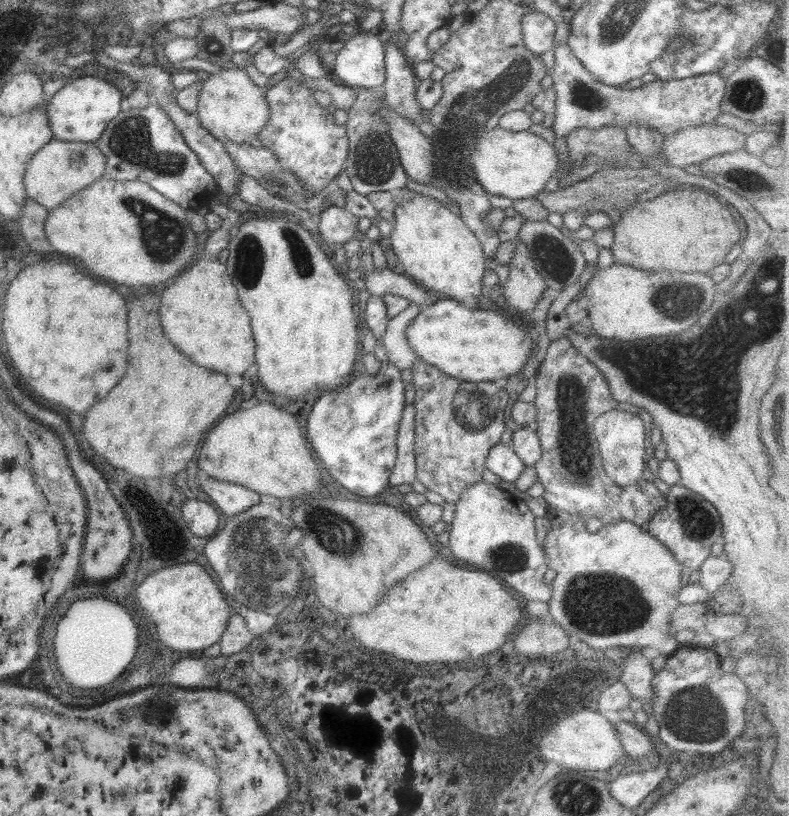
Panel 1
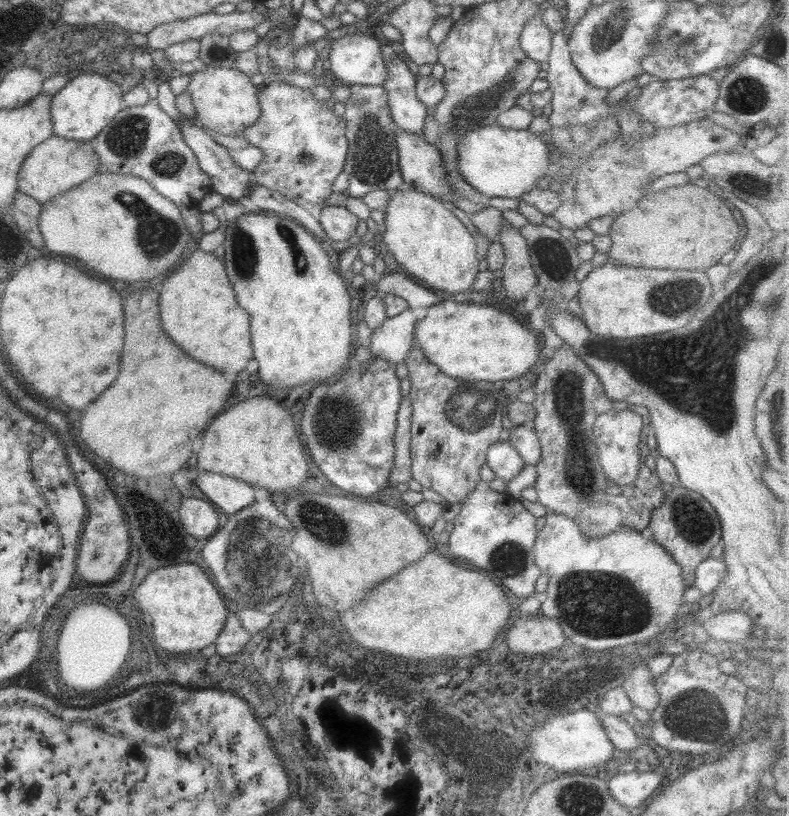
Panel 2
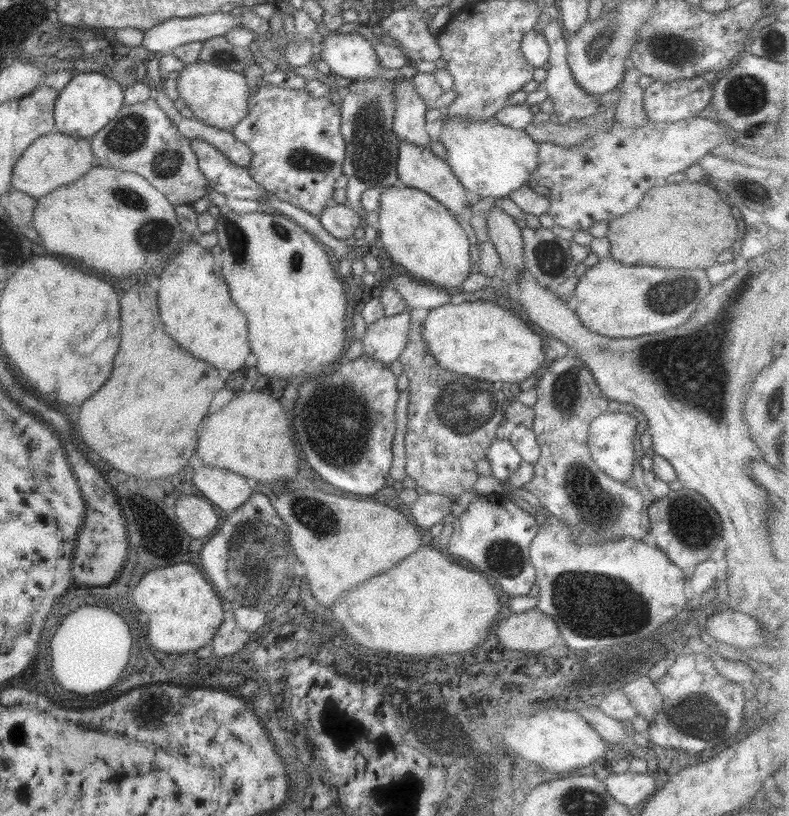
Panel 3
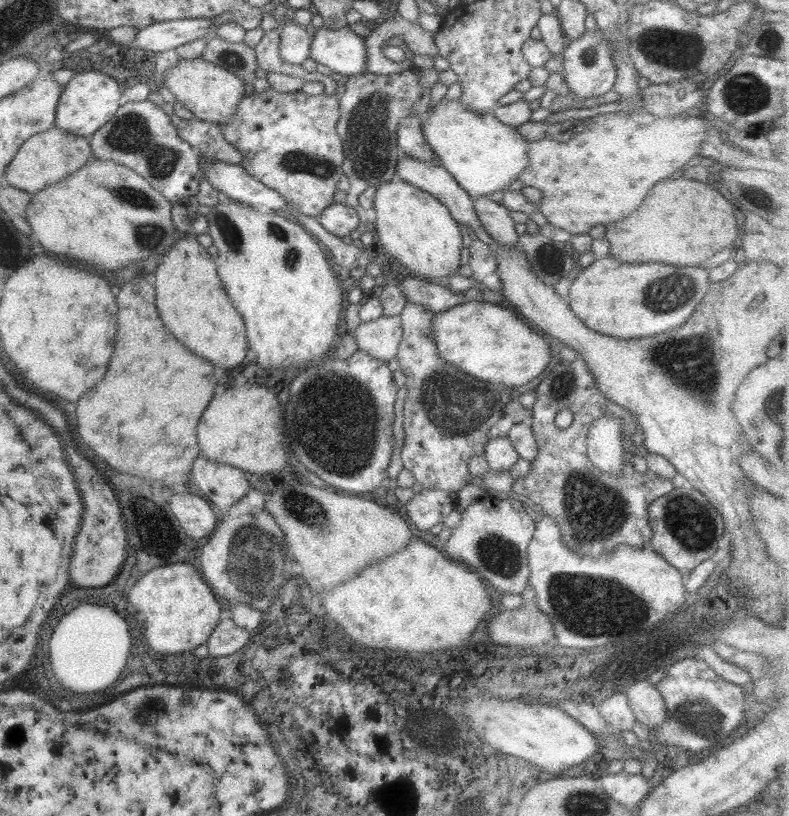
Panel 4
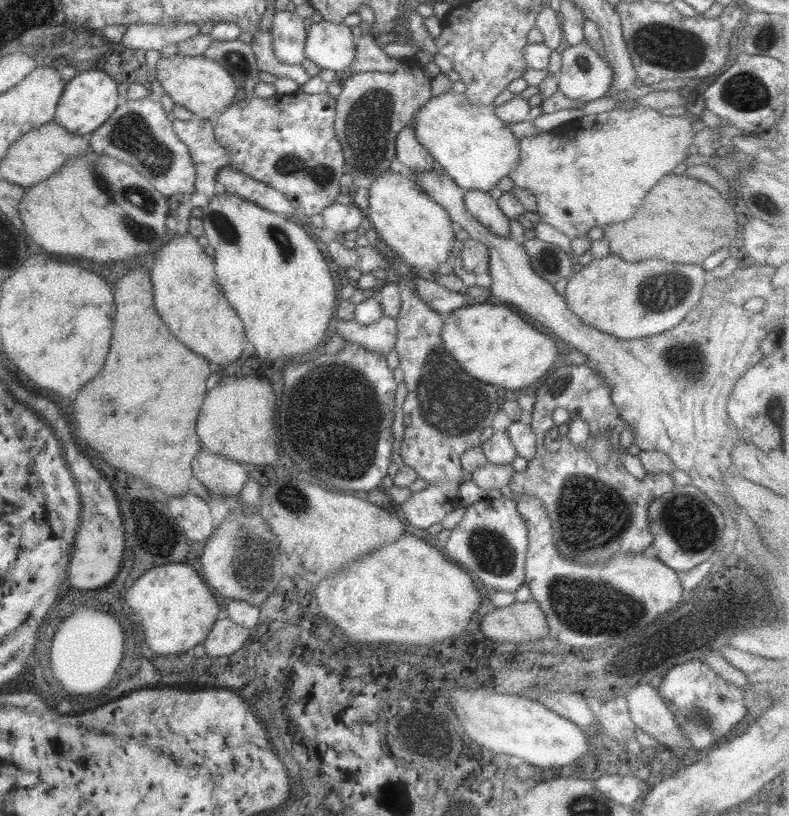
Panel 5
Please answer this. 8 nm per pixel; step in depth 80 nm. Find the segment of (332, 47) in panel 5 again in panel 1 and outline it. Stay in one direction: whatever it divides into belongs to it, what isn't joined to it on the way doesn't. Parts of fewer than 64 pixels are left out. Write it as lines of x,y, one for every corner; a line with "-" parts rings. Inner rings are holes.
349,32
329,73
353,89
380,85
384,81
384,45
375,32

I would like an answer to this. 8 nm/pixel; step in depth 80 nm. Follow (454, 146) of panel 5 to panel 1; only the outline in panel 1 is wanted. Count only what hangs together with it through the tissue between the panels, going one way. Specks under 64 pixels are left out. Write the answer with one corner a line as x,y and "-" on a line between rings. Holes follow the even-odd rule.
496,126
477,138
475,148
470,152
470,165
479,186
489,195
521,200
543,192
545,182
557,170
554,145
529,131
509,132

